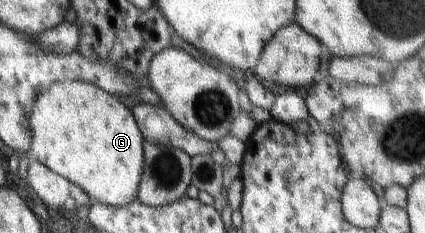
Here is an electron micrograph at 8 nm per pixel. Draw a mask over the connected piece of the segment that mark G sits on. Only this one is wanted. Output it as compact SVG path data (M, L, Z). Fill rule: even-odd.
M84 81L56 82L36 97L30 126L32 146L29 152L32 158L38 159L51 171L80 187L88 197L114 209L138 201L138 185L144 169L146 142L130 106L122 103L117 96Z

